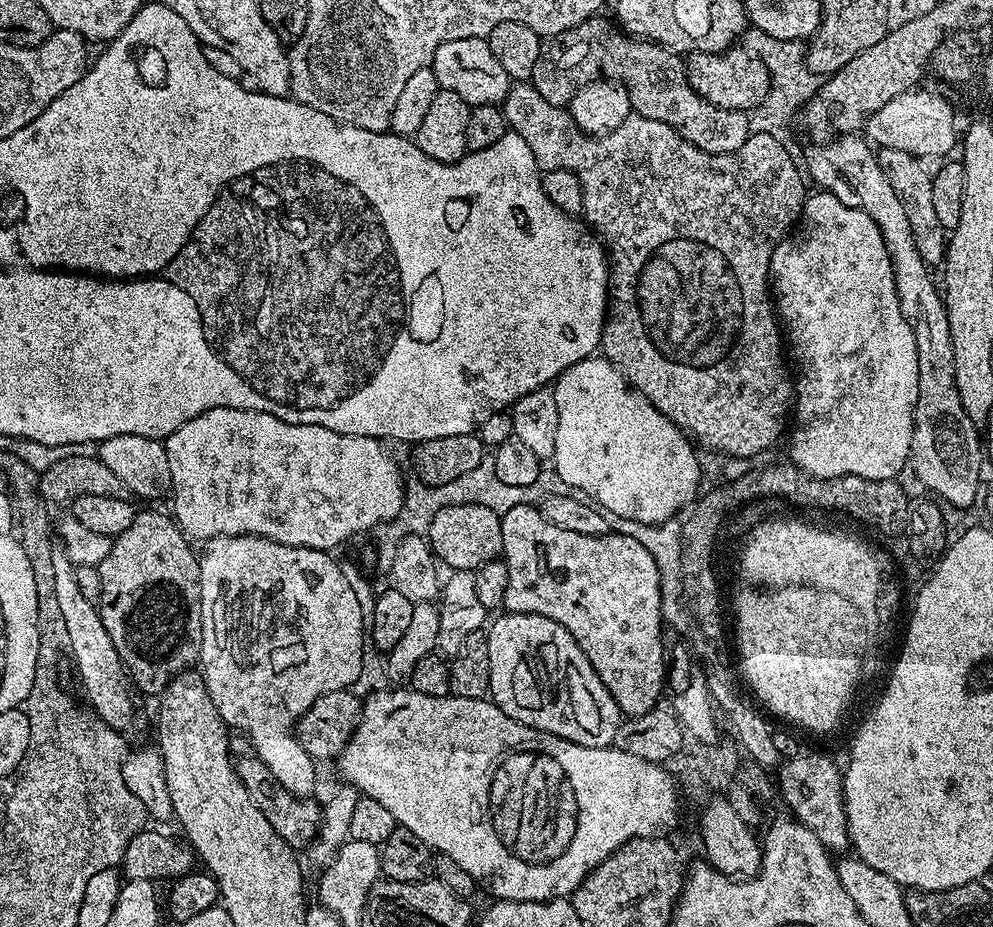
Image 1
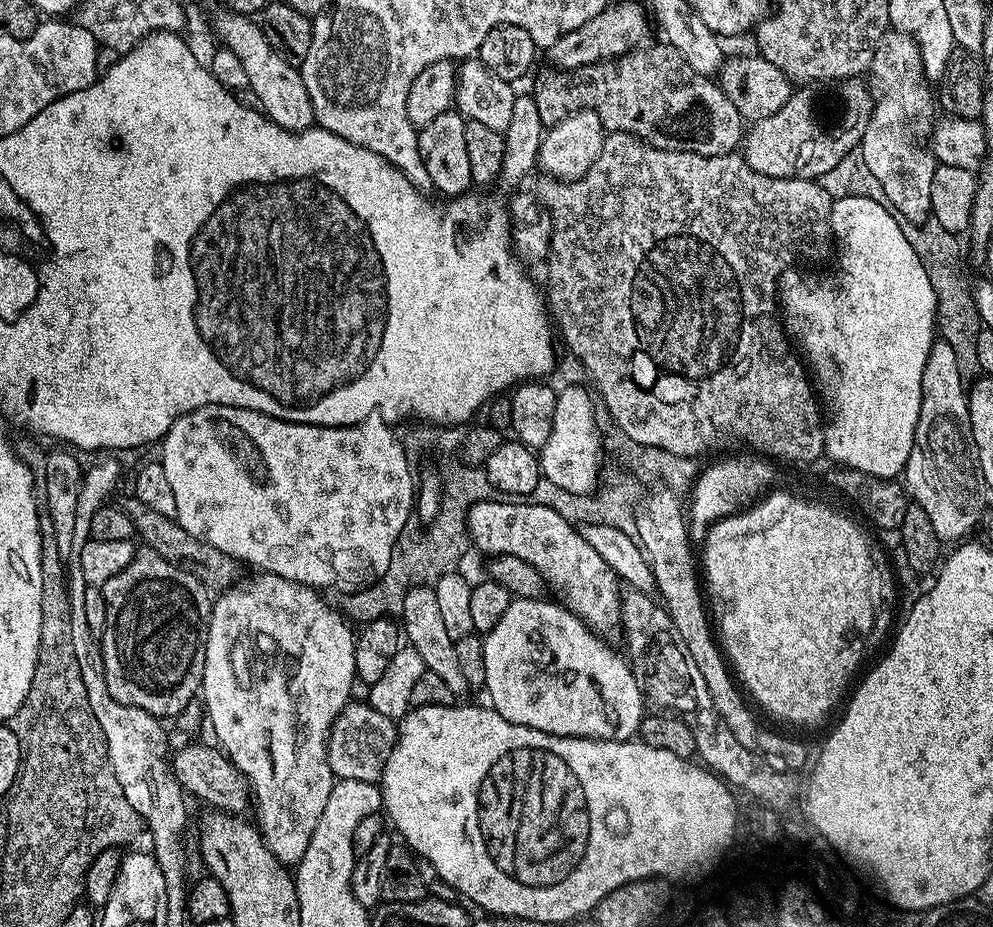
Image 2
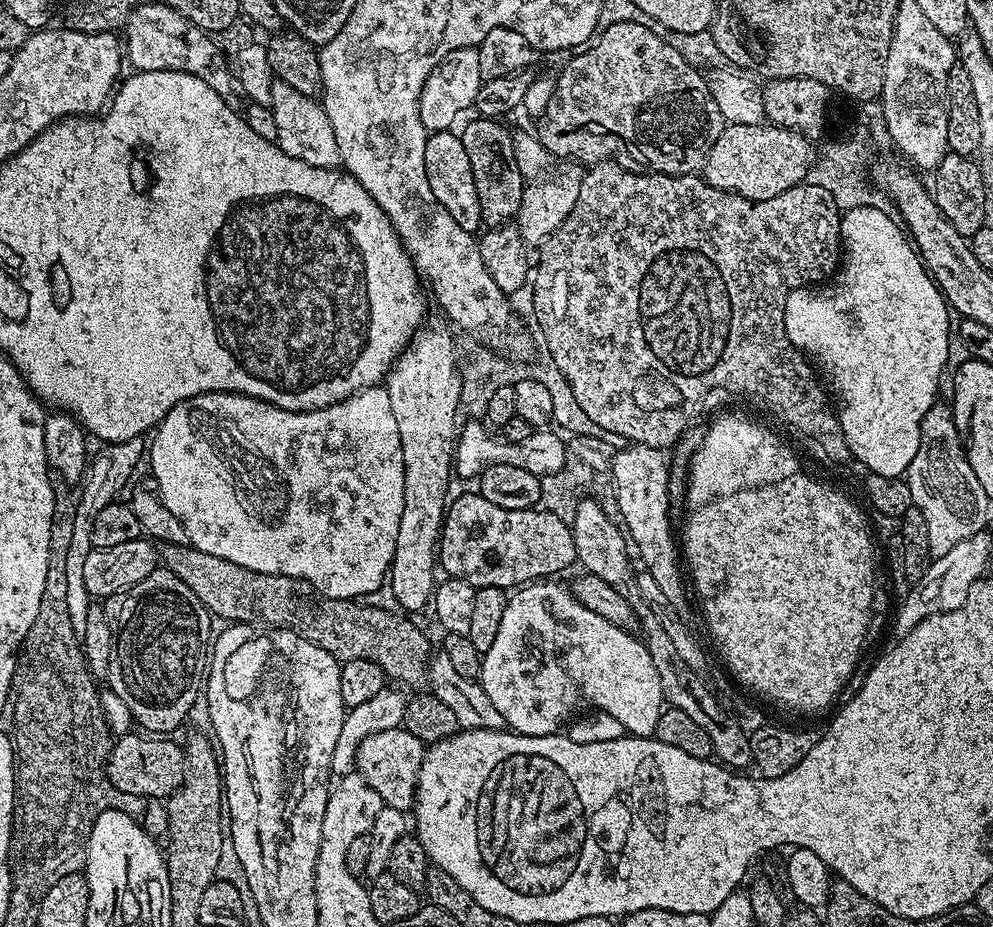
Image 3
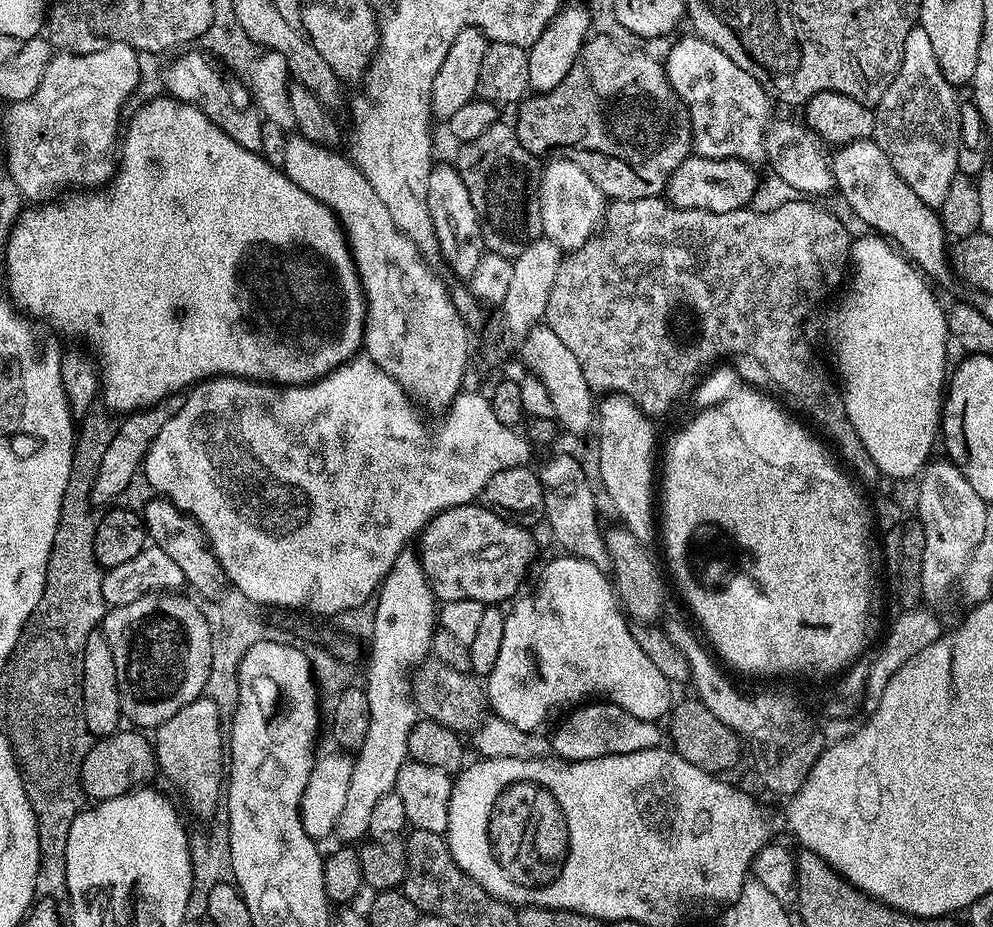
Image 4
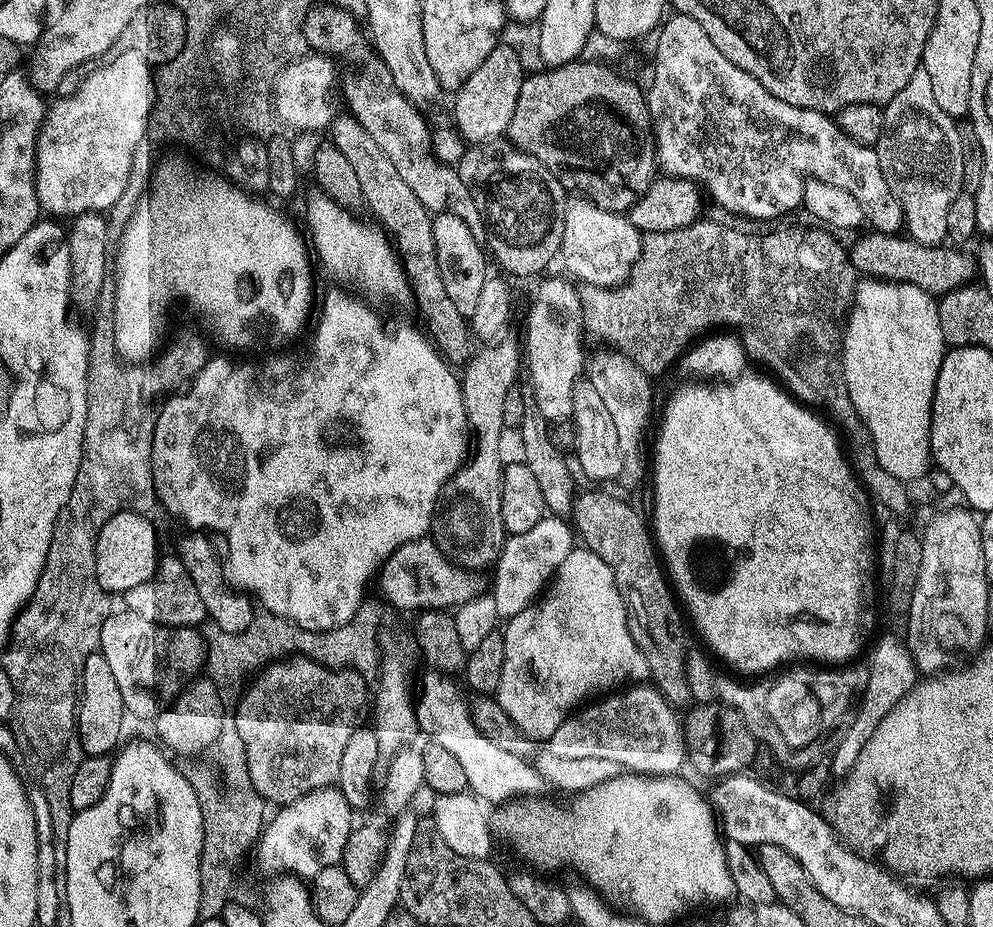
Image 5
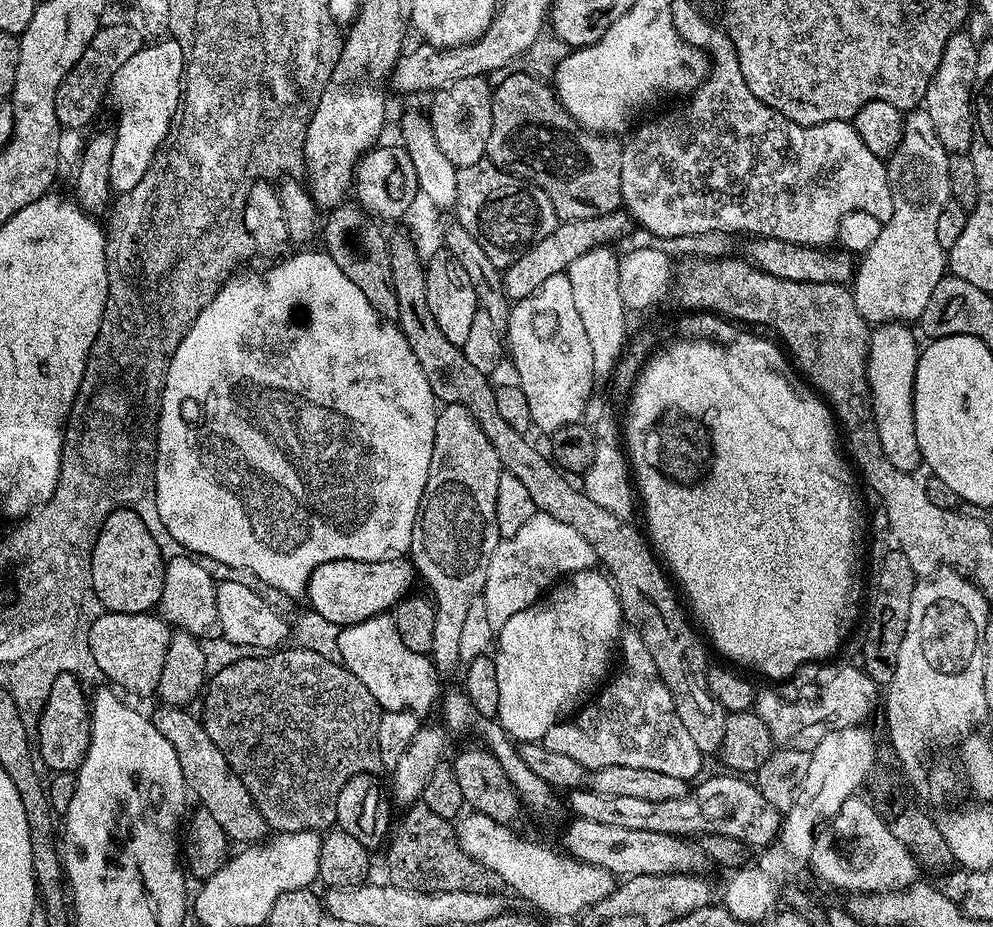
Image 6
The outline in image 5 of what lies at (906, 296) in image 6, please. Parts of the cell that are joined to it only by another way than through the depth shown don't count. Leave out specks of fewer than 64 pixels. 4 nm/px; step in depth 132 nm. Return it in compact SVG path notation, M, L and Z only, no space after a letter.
M923 66L916 72L887 101L882 108L884 114L884 131L876 139L874 149L880 163L882 174L891 186L893 194L900 200L901 210L904 211L904 225L907 235L917 244L940 246L945 243L948 231L946 230L946 210L950 210L950 202L958 198L958 194L965 187L964 148L956 137L957 121L938 106L938 98L934 98L934 85L930 83L930 74L926 74Z

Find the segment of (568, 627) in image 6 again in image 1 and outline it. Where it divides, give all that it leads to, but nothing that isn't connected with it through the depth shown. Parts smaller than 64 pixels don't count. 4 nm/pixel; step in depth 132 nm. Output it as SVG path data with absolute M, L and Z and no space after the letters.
M505 611L503 615L486 628L492 703L510 718L546 734L591 748L609 747L616 739L622 713L570 630L538 614Z

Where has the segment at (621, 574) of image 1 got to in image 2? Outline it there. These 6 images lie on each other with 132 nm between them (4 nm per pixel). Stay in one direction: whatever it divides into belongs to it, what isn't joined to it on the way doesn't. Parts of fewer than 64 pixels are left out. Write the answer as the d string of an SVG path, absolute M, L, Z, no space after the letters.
M478 501L467 512L467 535L471 547L488 552L489 557L513 556L534 566L534 570L544 576L545 585L556 587L559 603L569 608L593 632L608 634L604 632L621 627L621 581L592 549L590 542L582 538L579 527L554 510L523 502Z

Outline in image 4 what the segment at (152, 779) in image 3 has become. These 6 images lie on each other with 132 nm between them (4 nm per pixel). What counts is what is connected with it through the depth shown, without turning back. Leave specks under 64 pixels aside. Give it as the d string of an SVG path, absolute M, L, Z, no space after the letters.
M129 729L118 730L109 737L99 737L83 759L80 786L91 801L99 802L120 797L151 783L154 774L157 775L158 765L151 739L147 739L147 735L141 731Z

